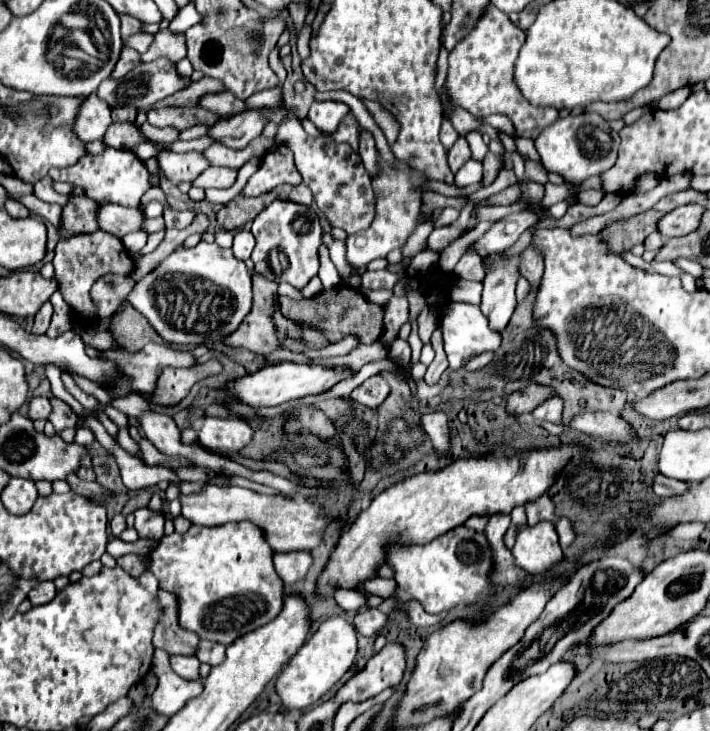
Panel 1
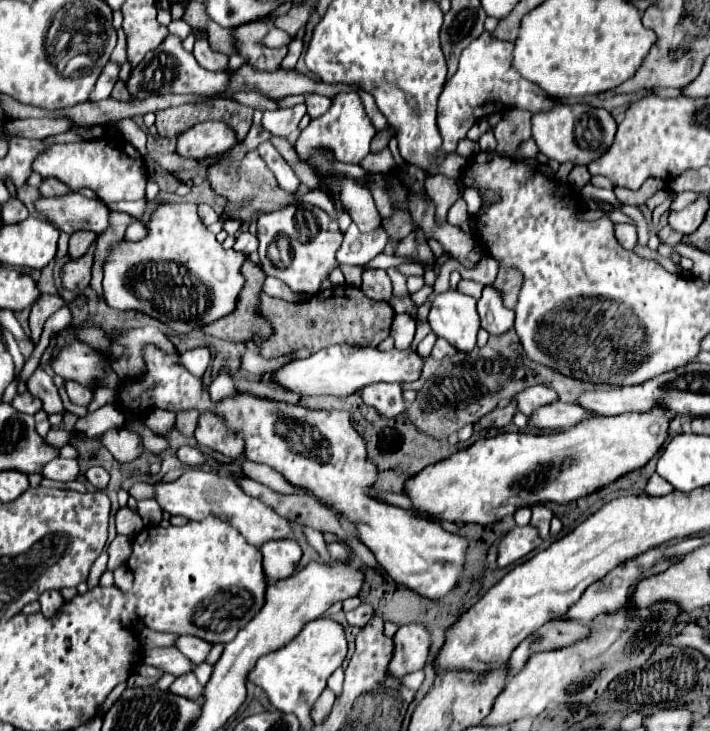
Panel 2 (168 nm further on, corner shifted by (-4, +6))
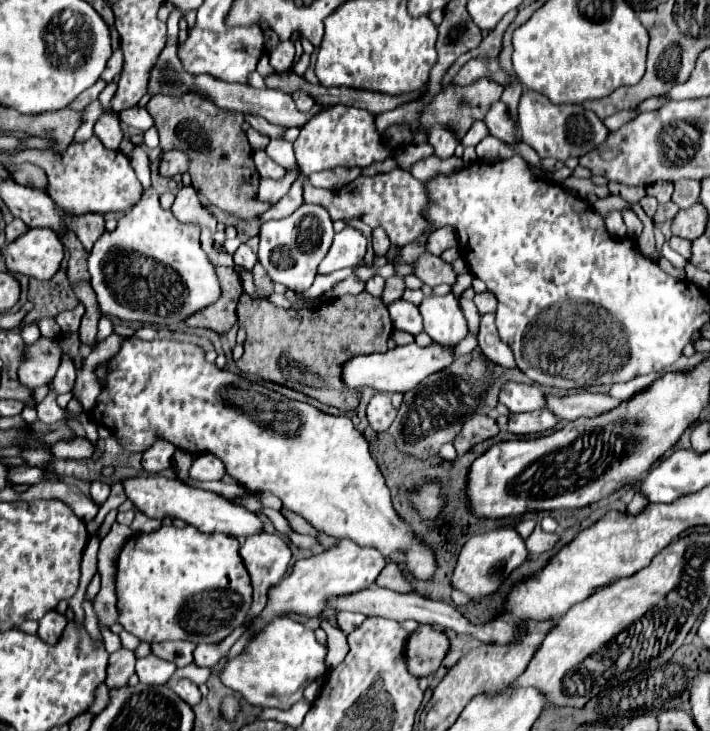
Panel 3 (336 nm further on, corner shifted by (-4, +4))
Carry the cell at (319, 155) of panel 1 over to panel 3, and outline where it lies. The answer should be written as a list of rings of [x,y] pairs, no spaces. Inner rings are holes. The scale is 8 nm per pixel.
[[[373,230],[373,252],[375,256],[387,256],[391,248],[391,242],[387,238],[387,234],[383,234],[383,230]]]

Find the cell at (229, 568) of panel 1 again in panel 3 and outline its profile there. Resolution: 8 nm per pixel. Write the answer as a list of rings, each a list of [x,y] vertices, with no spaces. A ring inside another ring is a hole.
[[[161,526],[151,534],[131,536],[117,558],[117,622],[141,642],[221,642],[243,624],[251,592],[249,574],[239,558],[239,542],[227,534],[203,534],[193,526]]]

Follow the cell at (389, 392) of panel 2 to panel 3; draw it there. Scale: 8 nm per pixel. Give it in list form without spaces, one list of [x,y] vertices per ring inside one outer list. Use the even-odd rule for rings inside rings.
[[[375,394],[367,406],[367,420],[375,432],[385,432],[395,420],[397,410],[391,404],[389,394]]]

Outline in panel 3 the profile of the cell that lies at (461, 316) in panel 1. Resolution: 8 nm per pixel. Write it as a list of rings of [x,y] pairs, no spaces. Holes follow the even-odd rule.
[[[429,296],[419,304],[423,318],[423,332],[427,332],[437,344],[457,346],[467,336],[467,320],[457,304],[457,296]]]

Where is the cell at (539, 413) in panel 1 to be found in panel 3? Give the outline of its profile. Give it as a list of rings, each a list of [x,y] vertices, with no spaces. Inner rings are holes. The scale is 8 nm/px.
[[[507,382],[499,392],[499,402],[505,404],[511,414],[531,412],[543,408],[543,392],[539,386]]]

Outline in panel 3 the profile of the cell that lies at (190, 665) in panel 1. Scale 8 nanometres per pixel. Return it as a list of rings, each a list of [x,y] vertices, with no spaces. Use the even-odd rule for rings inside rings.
[[[153,654],[137,660],[135,674],[139,676],[141,684],[165,684],[175,672],[175,666],[171,662],[163,662],[161,658],[155,658]]]

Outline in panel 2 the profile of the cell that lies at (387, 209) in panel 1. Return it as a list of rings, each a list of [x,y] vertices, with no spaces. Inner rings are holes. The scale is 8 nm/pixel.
[[[351,224],[337,252],[337,260],[347,266],[363,266],[371,258],[381,254],[387,242],[389,242],[389,234],[383,228],[363,234],[355,224]]]

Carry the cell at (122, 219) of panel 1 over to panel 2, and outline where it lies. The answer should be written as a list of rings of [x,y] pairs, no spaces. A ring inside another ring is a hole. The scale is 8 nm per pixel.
[[[79,192],[61,198],[41,198],[35,202],[35,208],[67,234],[75,230],[93,230],[99,234],[109,228],[109,206],[99,198],[85,198]]]

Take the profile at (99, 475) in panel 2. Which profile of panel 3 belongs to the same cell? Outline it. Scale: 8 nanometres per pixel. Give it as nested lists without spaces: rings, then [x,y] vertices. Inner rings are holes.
[[[91,482],[91,500],[95,504],[101,506],[107,500],[107,496],[109,496],[109,484],[105,484],[105,482]]]

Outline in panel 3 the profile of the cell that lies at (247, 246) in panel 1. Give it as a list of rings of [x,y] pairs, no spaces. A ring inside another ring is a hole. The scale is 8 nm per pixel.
[[[241,244],[239,250],[233,254],[233,260],[235,260],[237,266],[243,266],[245,270],[253,270],[253,266],[257,262],[257,256],[253,254],[253,250],[247,244]]]

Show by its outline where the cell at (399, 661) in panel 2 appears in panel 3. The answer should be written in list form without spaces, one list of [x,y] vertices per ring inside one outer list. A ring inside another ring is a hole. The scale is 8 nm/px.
[[[421,624],[407,644],[407,668],[417,678],[431,676],[449,652],[449,638],[441,628]]]

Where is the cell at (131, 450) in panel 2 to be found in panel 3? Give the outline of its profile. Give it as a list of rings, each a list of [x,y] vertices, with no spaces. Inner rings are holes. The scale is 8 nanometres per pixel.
[[[71,438],[71,440],[55,442],[49,450],[59,460],[83,460],[83,458],[91,458],[93,444],[85,438]]]

